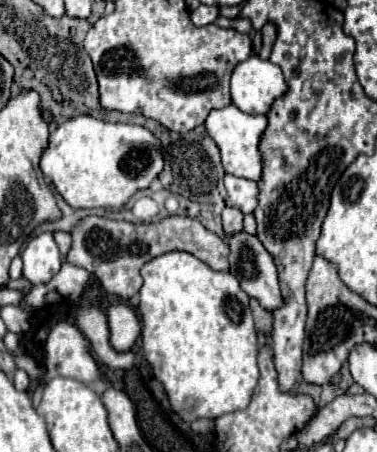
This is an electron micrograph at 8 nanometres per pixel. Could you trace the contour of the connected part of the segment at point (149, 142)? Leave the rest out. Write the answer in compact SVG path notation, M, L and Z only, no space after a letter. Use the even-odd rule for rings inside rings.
M92 115L58 125L40 157L40 171L52 181L62 199L74 209L122 207L138 189L146 189L162 171L160 141L140 125L108 123Z

